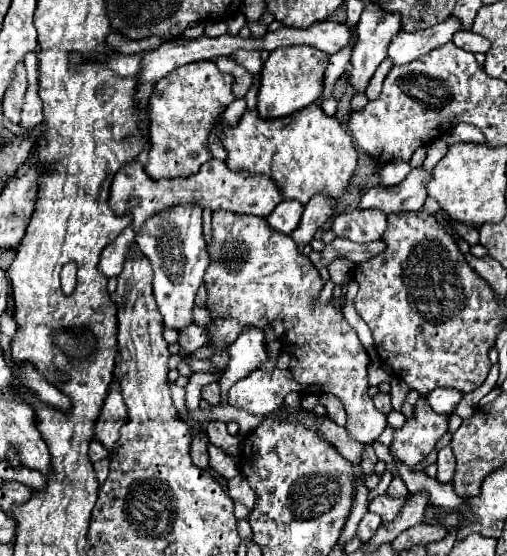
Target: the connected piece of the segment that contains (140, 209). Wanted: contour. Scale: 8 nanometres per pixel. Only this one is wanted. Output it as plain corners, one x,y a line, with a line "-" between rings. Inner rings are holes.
216,158
206,162
206,166
202,166
202,170
198,170
198,174
192,174
190,178
174,178
174,182
170,182
168,178
154,180
154,178
150,178
150,174
146,174
146,170
142,168
142,164
138,160
128,162
116,172
112,186
110,186
110,198
108,198
110,208
118,216
126,214
126,210
132,210
132,224
134,224
136,232
152,216
160,214
162,210
180,206
180,204
182,206
198,204
200,208
210,208
212,212
228,210
228,212
238,212
238,214
266,216
266,214
270,214
270,210
274,210
274,206
278,202
282,202
282,196
270,178
244,176
244,174
230,172
226,168
226,164

